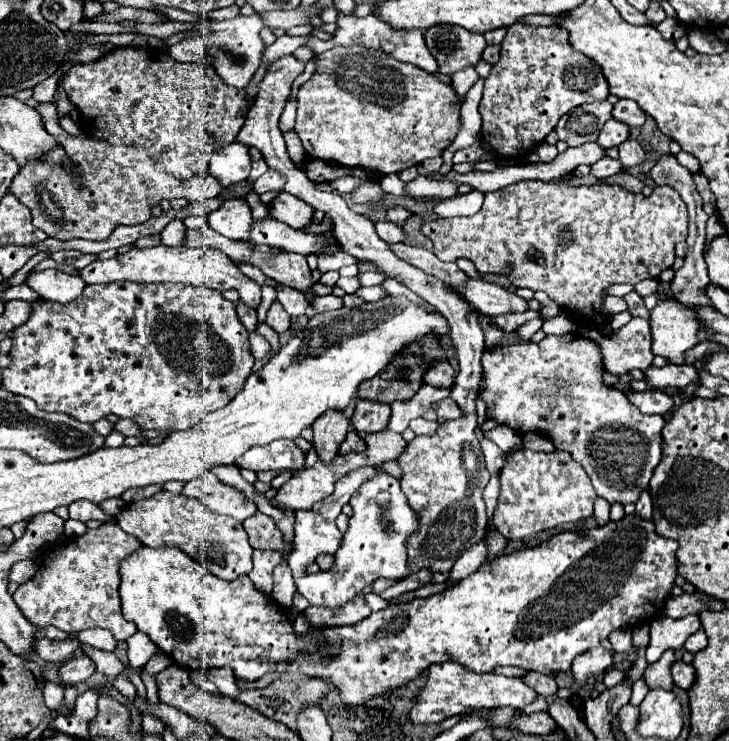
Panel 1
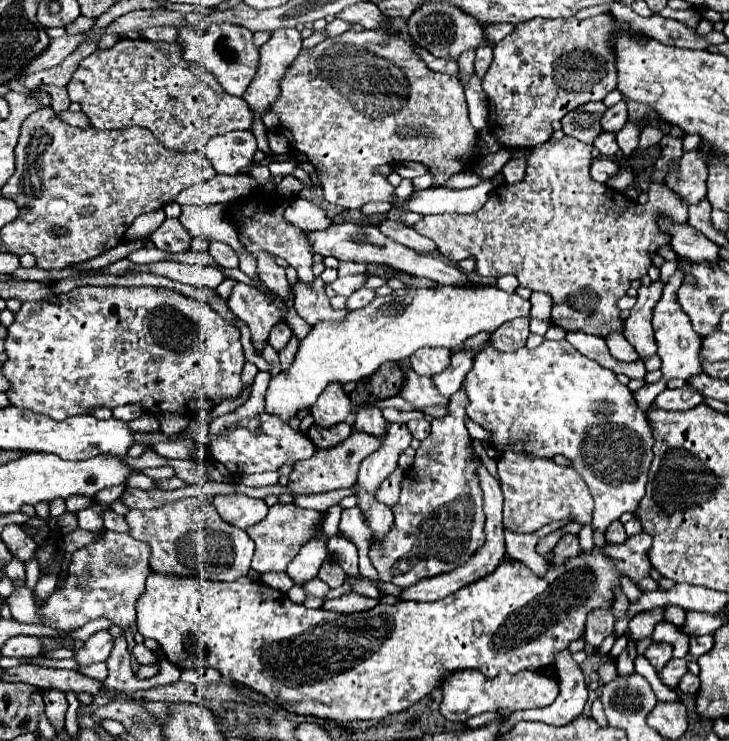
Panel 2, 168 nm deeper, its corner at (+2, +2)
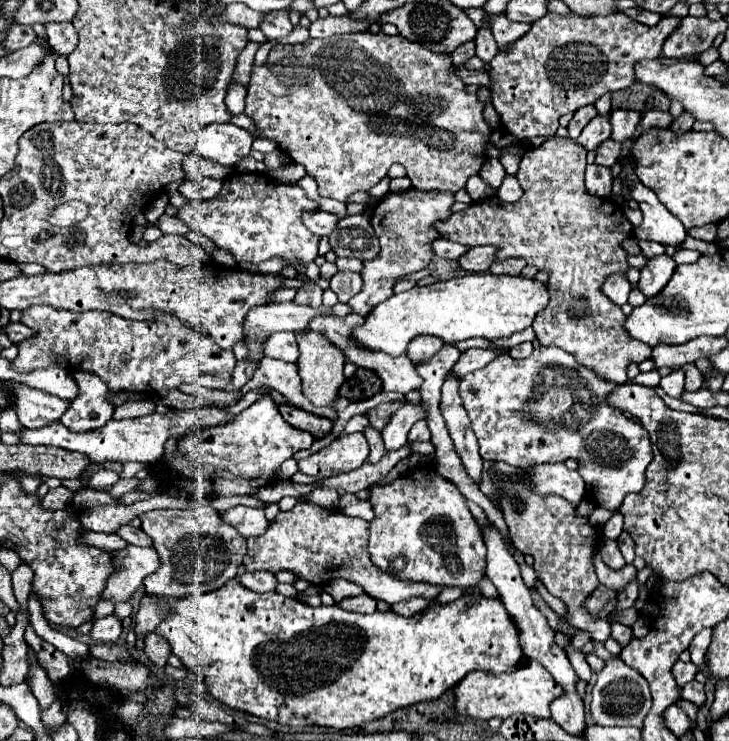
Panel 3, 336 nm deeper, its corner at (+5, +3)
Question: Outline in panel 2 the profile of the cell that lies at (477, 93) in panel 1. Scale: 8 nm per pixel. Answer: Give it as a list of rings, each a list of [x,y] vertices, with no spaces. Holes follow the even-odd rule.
[[[402,180],[400,186],[398,186],[396,192],[394,192],[394,194],[396,194],[395,199],[397,200],[397,204],[393,204],[393,206],[400,208],[404,198],[408,198],[412,192],[414,192],[414,184],[412,184],[412,180]]]

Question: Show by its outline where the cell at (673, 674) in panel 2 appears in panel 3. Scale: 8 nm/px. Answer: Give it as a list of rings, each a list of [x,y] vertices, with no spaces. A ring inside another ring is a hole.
[[[677,661],[675,667],[673,667],[673,675],[677,679],[677,685],[687,685],[689,681],[695,679],[695,675],[699,673],[699,667],[695,663],[683,663],[683,661]]]

